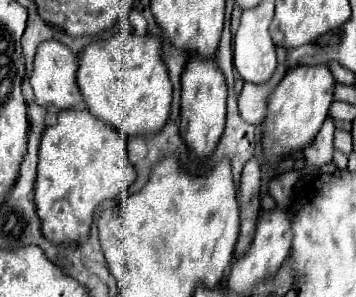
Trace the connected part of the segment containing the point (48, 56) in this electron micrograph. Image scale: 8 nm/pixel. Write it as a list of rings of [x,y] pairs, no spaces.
[[[48,40],[40,44],[36,58],[34,58],[34,72],[30,76],[30,88],[34,94],[34,102],[40,104],[42,108],[48,108],[48,106],[54,106],[58,110],[78,108],[82,104],[82,94],[76,84],[76,70],[78,70],[76,54],[66,44],[58,40]]]

